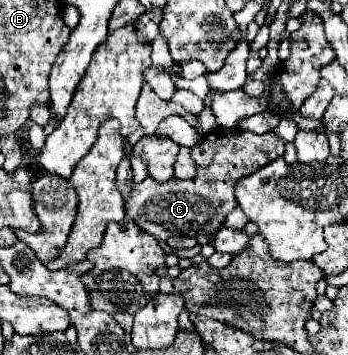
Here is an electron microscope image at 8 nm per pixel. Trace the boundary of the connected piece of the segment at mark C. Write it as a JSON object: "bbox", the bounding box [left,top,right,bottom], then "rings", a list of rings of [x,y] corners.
{"bbox":[125,128,285,240],"rings":[[[215,128],[205,134],[195,148],[191,148],[191,156],[199,166],[197,176],[193,180],[171,178],[163,184],[147,176],[143,182],[135,182],[125,206],[127,216],[159,240],[167,240],[173,234],[197,238],[217,232],[225,216],[237,206],[233,194],[235,182],[277,160],[283,152],[285,144],[273,132],[255,134],[239,128]]]}

